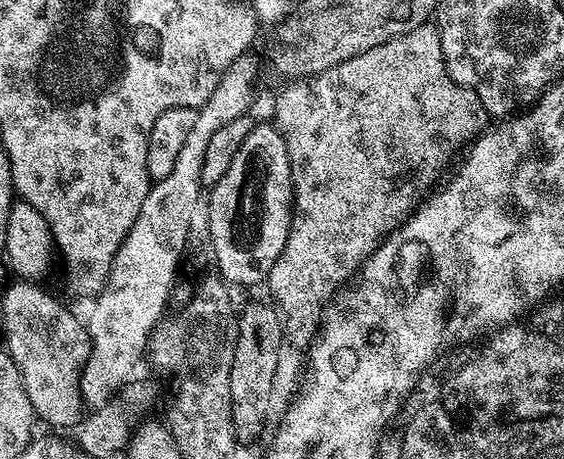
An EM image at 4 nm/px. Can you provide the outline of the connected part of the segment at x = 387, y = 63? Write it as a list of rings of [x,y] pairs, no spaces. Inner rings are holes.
[[[429,23],[414,27],[402,35],[390,38],[388,49],[384,49],[384,51],[371,49],[365,54],[366,61],[350,58],[350,63],[340,62],[312,78],[285,84],[285,89],[276,97],[274,124],[286,143],[286,151],[292,164],[294,208],[292,210],[292,226],[288,228],[286,247],[280,258],[274,263],[268,276],[272,278],[273,288],[276,289],[276,293],[279,293],[285,312],[288,312],[288,325],[285,329],[291,329],[292,339],[295,339],[296,342],[307,341],[309,333],[312,333],[313,326],[316,325],[317,314],[320,313],[320,306],[324,304],[324,299],[334,290],[347,285],[353,277],[359,274],[364,260],[380,246],[380,242],[392,230],[399,229],[408,220],[425,194],[437,184],[435,181],[439,179],[440,172],[447,167],[448,160],[455,155],[456,149],[463,150],[465,146],[475,141],[484,132],[486,122],[489,120],[488,112],[482,107],[476,92],[466,88],[465,85],[460,85],[449,75],[448,64],[444,62],[440,30],[435,24]]]

